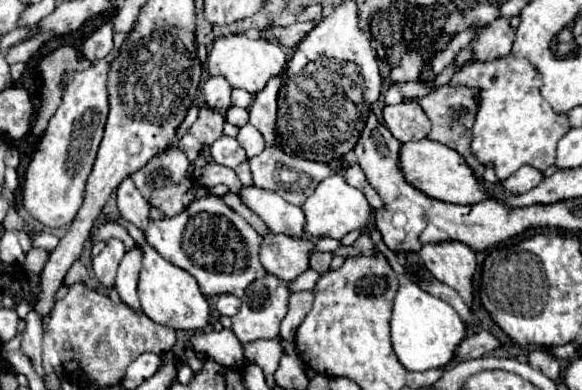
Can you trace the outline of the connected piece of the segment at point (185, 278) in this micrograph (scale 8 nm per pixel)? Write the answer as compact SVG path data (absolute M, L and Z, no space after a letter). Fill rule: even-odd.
M119 217L115 219L115 223L123 225L127 229L127 233L135 239L135 243L143 245L143 267L141 267L141 277L139 277L139 301L143 307L143 313L153 319L159 325L167 325L175 331L195 331L195 329L203 329L209 323L209 303L205 299L205 295L199 291L197 279L187 273L185 269L171 265L169 261L165 261L159 253L155 253L155 249L151 245L145 243L143 231L129 223L127 219Z

